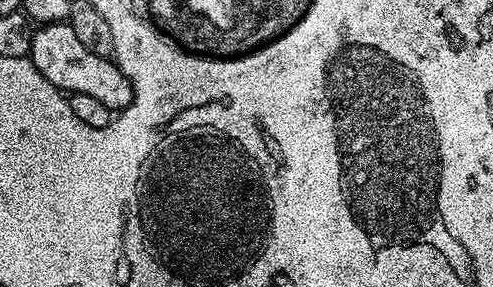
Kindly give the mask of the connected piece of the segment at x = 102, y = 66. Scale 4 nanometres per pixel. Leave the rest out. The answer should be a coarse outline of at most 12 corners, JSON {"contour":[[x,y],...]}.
{"contour":[[69,23],[38,25],[30,62],[66,95],[127,109],[117,60],[88,51]]}

